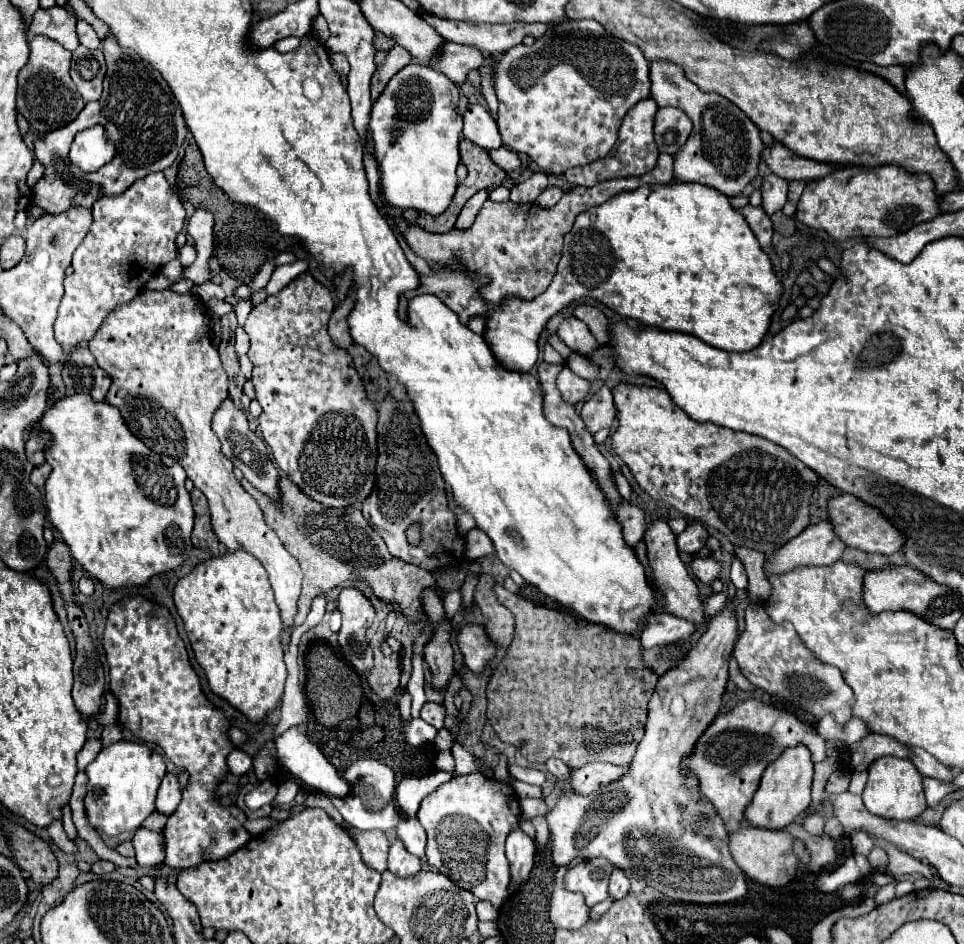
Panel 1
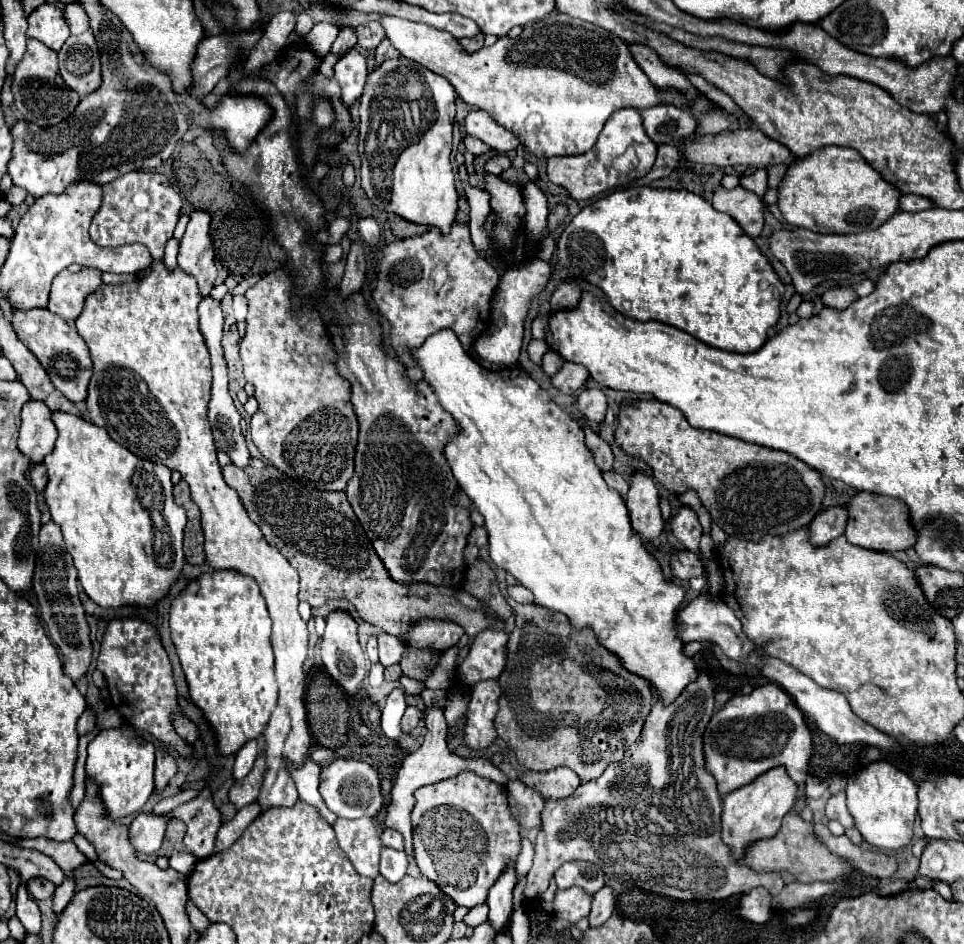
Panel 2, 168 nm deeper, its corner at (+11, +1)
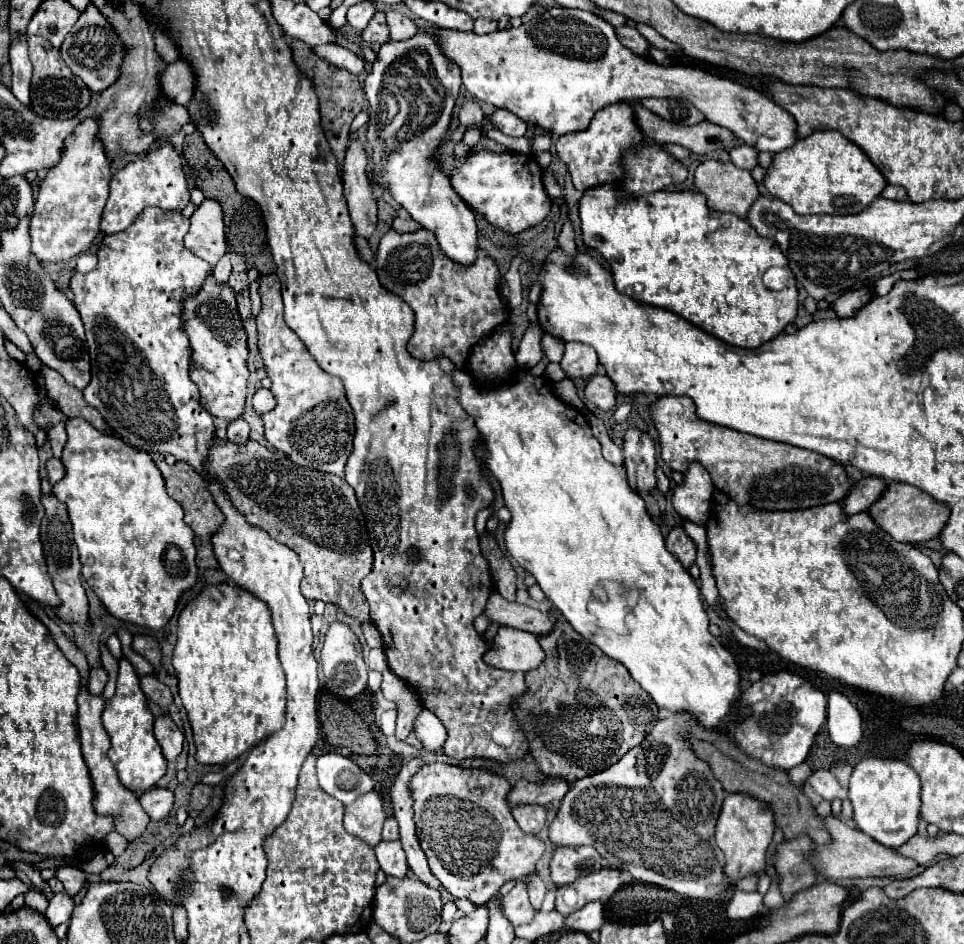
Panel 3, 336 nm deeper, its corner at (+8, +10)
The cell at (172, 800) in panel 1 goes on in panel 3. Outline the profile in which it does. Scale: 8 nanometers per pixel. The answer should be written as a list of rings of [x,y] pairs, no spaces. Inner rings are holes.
[[[170,716],[156,718],[156,722],[154,722],[154,734],[156,734],[156,740],[158,740],[160,748],[162,748],[164,758],[168,762],[174,762],[178,758],[178,754],[182,752],[184,736],[176,728],[176,724],[172,722],[172,718]]]

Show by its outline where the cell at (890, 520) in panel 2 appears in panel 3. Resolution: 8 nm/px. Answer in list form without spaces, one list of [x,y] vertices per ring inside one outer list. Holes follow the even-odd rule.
[[[900,482],[888,484],[882,496],[870,506],[868,514],[878,524],[878,528],[890,534],[896,542],[910,542],[910,544],[936,538],[944,528],[944,522],[948,520],[946,506],[936,504],[936,500],[928,498],[928,494],[924,494],[920,488],[910,484],[900,484]]]

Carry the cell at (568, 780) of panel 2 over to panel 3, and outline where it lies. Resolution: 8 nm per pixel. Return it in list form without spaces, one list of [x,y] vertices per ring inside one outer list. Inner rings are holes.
[[[526,778],[518,780],[508,796],[510,806],[514,804],[552,804],[560,802],[568,792],[570,784],[566,778],[546,778],[544,782],[528,782]]]

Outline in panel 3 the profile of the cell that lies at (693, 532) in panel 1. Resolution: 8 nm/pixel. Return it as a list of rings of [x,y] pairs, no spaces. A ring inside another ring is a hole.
[[[694,464],[684,472],[684,482],[674,488],[672,504],[684,520],[706,526],[710,516],[712,492],[714,492],[714,486],[710,476],[700,464]]]

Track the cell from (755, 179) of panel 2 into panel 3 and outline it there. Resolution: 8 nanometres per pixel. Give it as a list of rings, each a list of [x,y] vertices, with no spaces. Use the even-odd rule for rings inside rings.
[[[740,144],[736,148],[730,150],[730,160],[734,166],[738,168],[746,168],[746,170],[752,170],[758,166],[758,152],[752,148],[752,146],[746,146],[746,144]]]

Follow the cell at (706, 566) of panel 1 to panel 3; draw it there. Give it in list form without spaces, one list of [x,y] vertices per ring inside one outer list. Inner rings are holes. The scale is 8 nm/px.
[[[674,528],[668,536],[666,536],[666,548],[672,556],[676,556],[680,560],[680,564],[684,568],[690,568],[696,562],[696,544],[688,538],[688,534],[684,532],[684,528]]]

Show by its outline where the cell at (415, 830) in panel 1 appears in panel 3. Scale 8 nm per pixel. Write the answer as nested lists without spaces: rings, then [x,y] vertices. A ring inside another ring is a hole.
[[[388,818],[388,820],[384,822],[382,840],[398,840],[398,822],[396,822],[394,818]]]

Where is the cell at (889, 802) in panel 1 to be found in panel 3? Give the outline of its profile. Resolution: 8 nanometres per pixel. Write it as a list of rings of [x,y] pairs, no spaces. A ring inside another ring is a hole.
[[[864,758],[850,776],[848,798],[854,808],[854,822],[862,832],[888,848],[898,848],[916,834],[920,814],[920,778],[904,760]]]

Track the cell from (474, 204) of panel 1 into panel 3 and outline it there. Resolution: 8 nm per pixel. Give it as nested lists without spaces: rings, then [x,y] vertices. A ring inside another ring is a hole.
[[[424,228],[408,234],[388,230],[378,244],[376,274],[388,292],[400,296],[414,310],[416,320],[408,352],[418,360],[434,360],[444,354],[462,366],[472,346],[510,316],[498,294],[500,270],[496,260],[478,248],[472,264],[458,264],[442,252],[436,236]]]

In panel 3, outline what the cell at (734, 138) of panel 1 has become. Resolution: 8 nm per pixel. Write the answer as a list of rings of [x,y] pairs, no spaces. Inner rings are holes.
[[[622,26],[616,30],[620,42],[624,42],[624,46],[628,46],[632,52],[640,54],[640,56],[646,56],[650,52],[650,42],[638,34],[636,28],[632,26]]]

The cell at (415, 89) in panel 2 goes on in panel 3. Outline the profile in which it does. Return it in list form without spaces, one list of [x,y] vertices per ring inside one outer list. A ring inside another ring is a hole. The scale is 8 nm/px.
[[[418,32],[414,38],[404,42],[386,42],[378,48],[372,70],[364,82],[364,94],[368,98],[368,130],[366,144],[370,148],[372,180],[378,188],[390,192],[390,196],[426,230],[432,230],[438,238],[440,248],[448,258],[460,264],[468,264],[476,256],[476,222],[468,204],[452,190],[450,176],[444,174],[440,162],[440,142],[446,136],[452,120],[452,110],[460,92],[460,70],[456,64],[440,56],[440,50],[430,34]]]

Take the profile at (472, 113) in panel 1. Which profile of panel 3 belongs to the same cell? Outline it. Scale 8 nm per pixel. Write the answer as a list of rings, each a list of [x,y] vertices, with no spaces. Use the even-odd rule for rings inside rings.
[[[494,110],[494,114],[490,116],[490,122],[496,130],[504,132],[506,136],[524,136],[526,132],[526,122],[520,120],[516,114],[508,112],[508,110]]]

